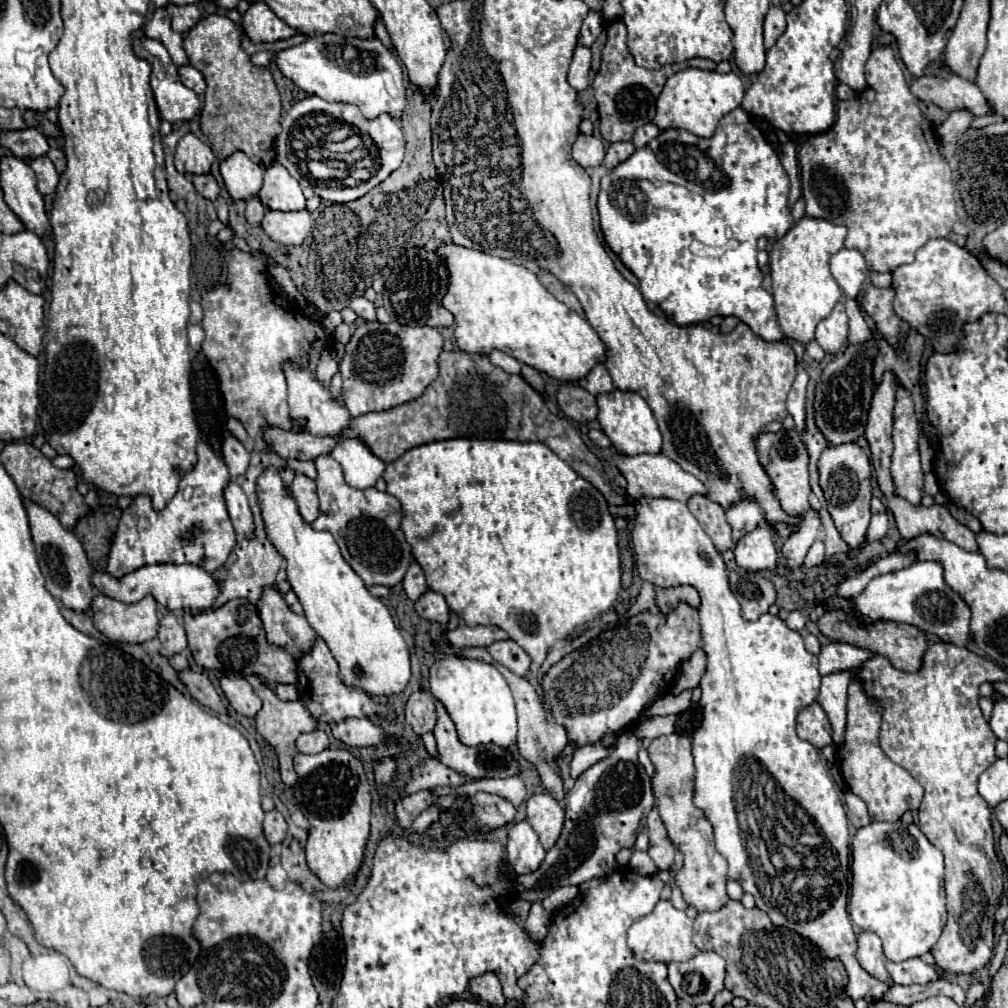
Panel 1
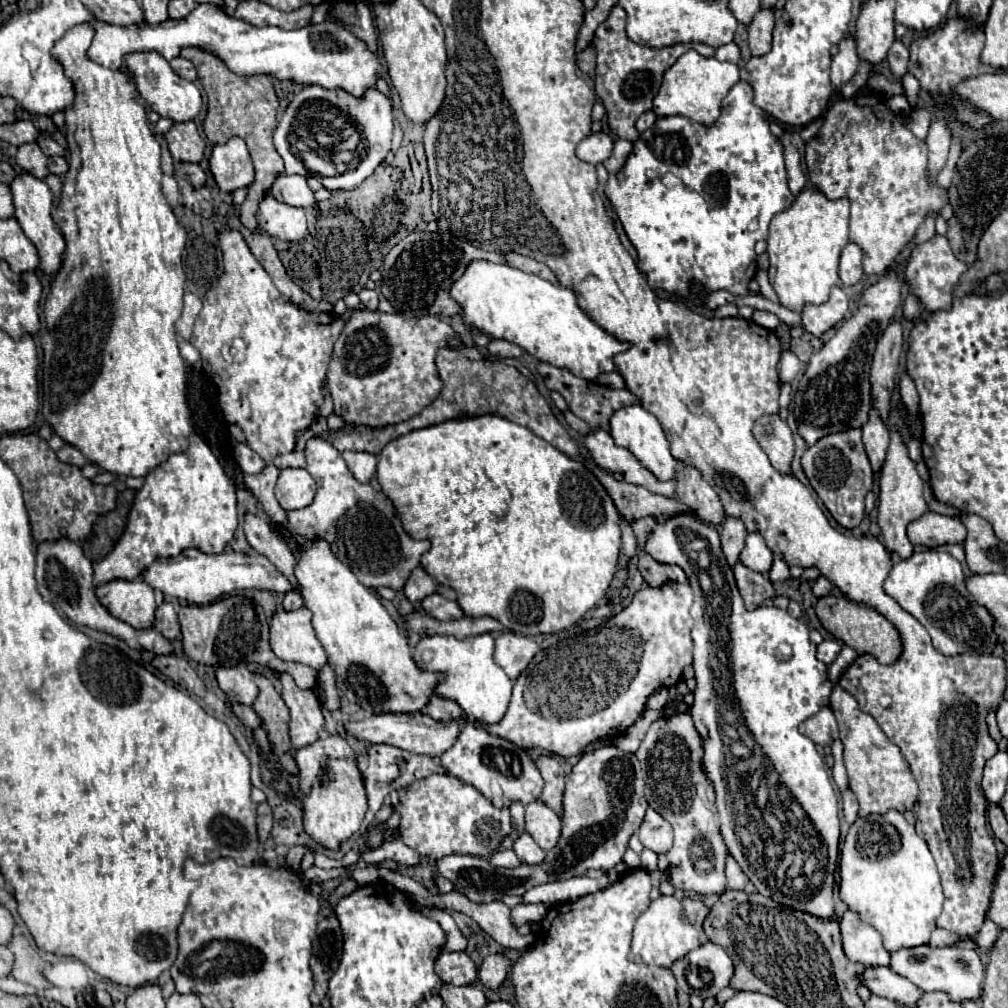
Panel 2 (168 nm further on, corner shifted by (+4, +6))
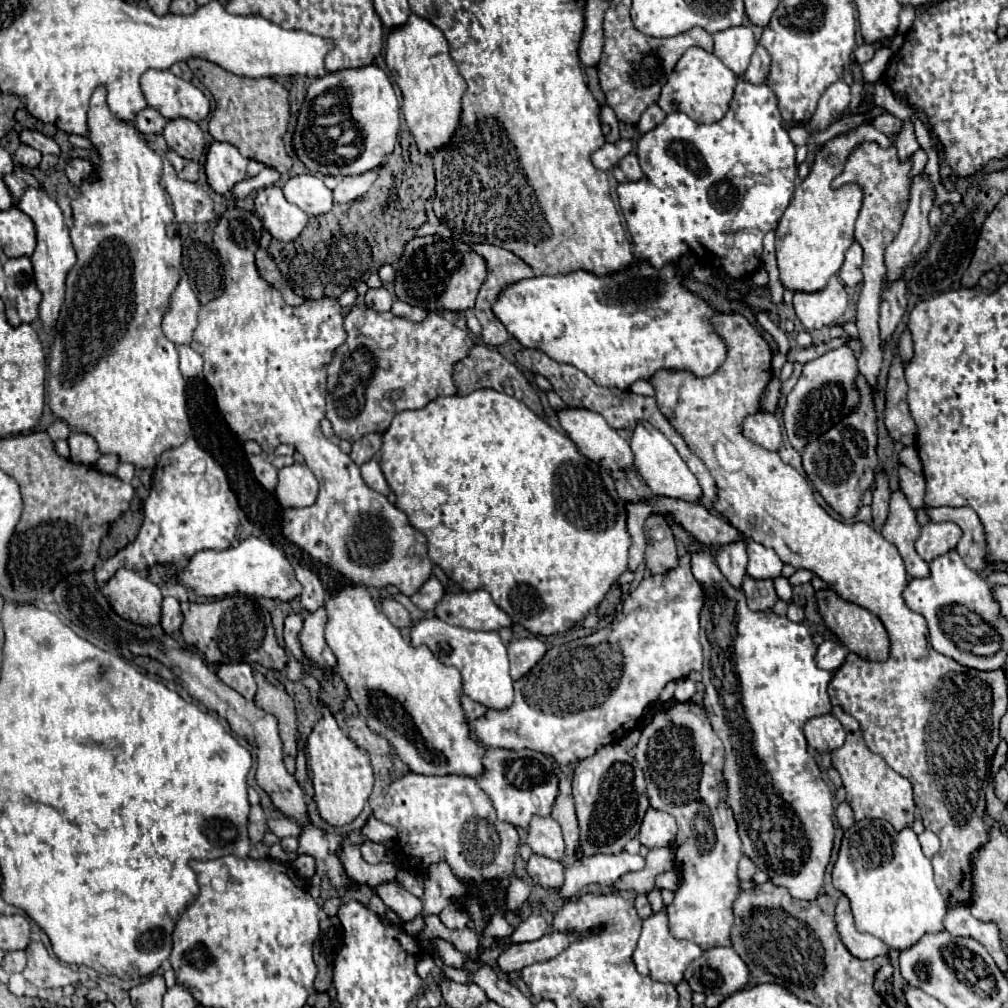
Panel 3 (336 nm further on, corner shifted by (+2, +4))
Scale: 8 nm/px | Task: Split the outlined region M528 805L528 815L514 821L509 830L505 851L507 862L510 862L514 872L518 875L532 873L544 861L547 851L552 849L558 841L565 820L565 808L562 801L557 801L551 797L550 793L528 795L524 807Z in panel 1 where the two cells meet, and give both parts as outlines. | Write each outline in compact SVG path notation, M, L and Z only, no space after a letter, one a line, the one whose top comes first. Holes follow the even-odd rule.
M550 793L528 795L524 807L528 805L526 820L538 834L540 844L549 851L558 841L565 820L565 808L562 801L551 797Z
M526 818L514 821L509 830L505 851L507 862L510 862L518 875L532 873L542 864L546 856L544 846L540 844L538 834Z

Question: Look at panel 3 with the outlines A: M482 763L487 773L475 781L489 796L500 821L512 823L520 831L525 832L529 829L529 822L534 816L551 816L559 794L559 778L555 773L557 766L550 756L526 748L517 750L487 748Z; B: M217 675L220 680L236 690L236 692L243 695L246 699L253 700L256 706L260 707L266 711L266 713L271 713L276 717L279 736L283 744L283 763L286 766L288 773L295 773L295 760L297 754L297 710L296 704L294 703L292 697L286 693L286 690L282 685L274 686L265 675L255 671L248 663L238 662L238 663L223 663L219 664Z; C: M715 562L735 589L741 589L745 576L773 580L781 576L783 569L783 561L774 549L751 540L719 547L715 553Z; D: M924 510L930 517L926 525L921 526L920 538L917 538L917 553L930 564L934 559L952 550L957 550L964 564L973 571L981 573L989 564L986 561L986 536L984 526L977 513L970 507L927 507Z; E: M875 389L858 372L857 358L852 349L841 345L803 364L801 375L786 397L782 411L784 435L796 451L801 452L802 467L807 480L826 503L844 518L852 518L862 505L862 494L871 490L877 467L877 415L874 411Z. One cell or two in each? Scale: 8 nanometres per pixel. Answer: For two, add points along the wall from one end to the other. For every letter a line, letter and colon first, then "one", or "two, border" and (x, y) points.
A: one
B: two, border (254, 670), (252, 672), (256, 683), (254, 699)
C: two, border (746, 541), (747, 558), (747, 575)
D: two, border (930, 521), (952, 521), (961, 530), (961, 535), (954, 547), (955, 549)
E: two, border (858, 372), (854, 382), (858, 392), (856, 406), (812, 440), (801, 452)

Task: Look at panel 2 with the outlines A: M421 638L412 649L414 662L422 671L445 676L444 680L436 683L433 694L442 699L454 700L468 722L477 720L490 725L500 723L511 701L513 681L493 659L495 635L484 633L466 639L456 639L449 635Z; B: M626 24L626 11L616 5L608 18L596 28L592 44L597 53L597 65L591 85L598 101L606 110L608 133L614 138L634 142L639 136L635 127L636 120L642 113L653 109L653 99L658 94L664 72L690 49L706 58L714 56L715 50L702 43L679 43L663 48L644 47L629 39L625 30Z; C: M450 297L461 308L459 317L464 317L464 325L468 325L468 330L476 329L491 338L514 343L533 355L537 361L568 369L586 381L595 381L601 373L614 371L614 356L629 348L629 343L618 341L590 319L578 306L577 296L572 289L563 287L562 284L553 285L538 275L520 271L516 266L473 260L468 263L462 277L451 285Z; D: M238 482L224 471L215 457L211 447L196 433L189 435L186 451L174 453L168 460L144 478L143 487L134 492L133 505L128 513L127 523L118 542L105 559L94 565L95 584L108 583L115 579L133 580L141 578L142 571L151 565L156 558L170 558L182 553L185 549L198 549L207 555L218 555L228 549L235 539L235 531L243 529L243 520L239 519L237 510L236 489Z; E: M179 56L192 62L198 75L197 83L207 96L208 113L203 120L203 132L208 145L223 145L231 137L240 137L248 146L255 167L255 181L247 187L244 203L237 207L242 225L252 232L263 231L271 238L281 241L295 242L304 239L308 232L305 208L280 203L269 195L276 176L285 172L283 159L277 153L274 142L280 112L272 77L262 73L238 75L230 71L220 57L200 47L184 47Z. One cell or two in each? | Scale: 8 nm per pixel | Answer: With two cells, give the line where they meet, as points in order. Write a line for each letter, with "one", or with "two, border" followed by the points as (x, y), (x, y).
A: one
B: one
C: one
D: one
E: two, border (268, 194), (258, 203), (255, 212), (258, 230)

